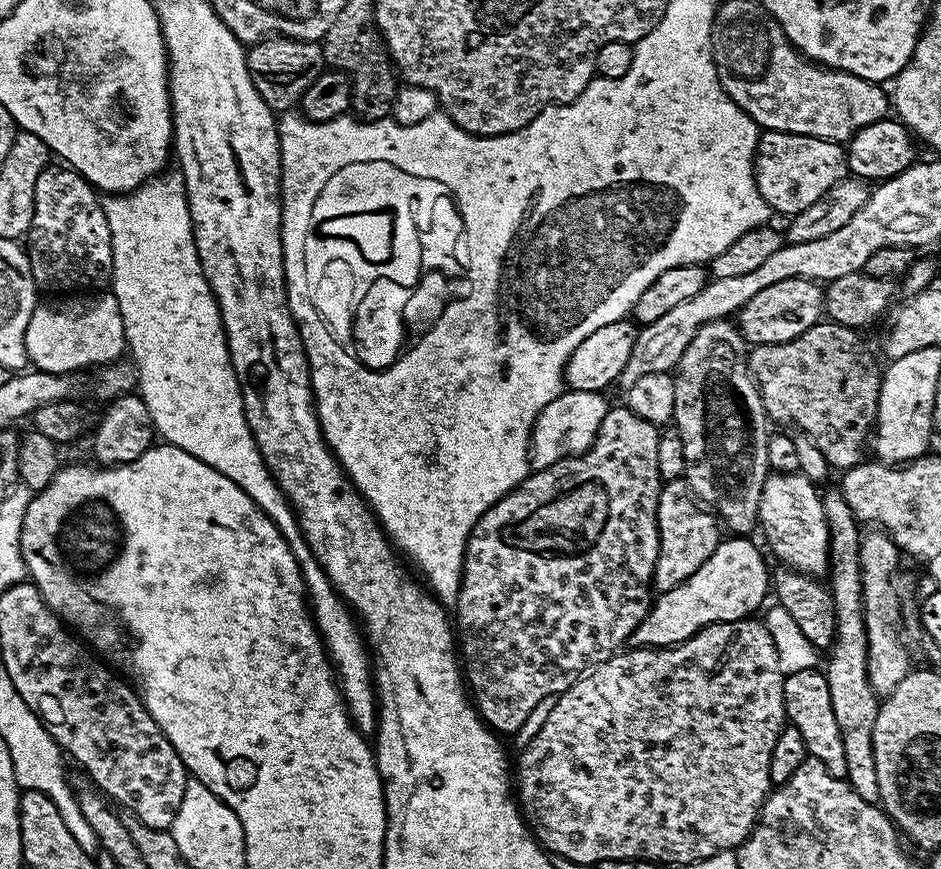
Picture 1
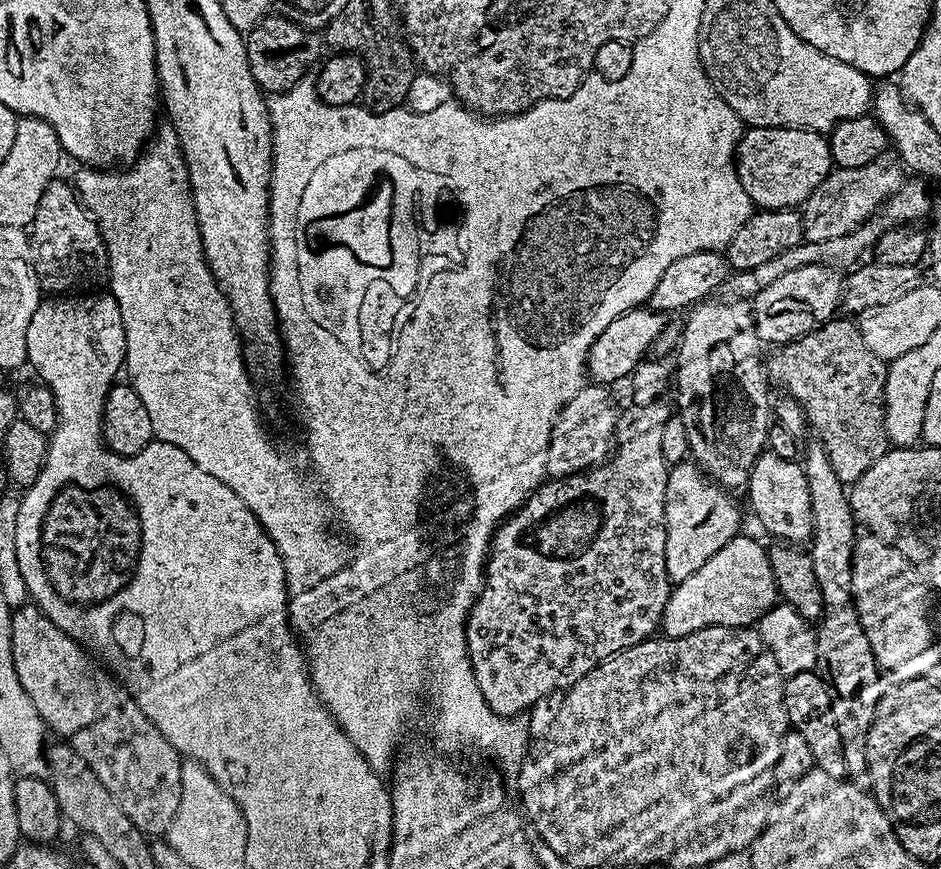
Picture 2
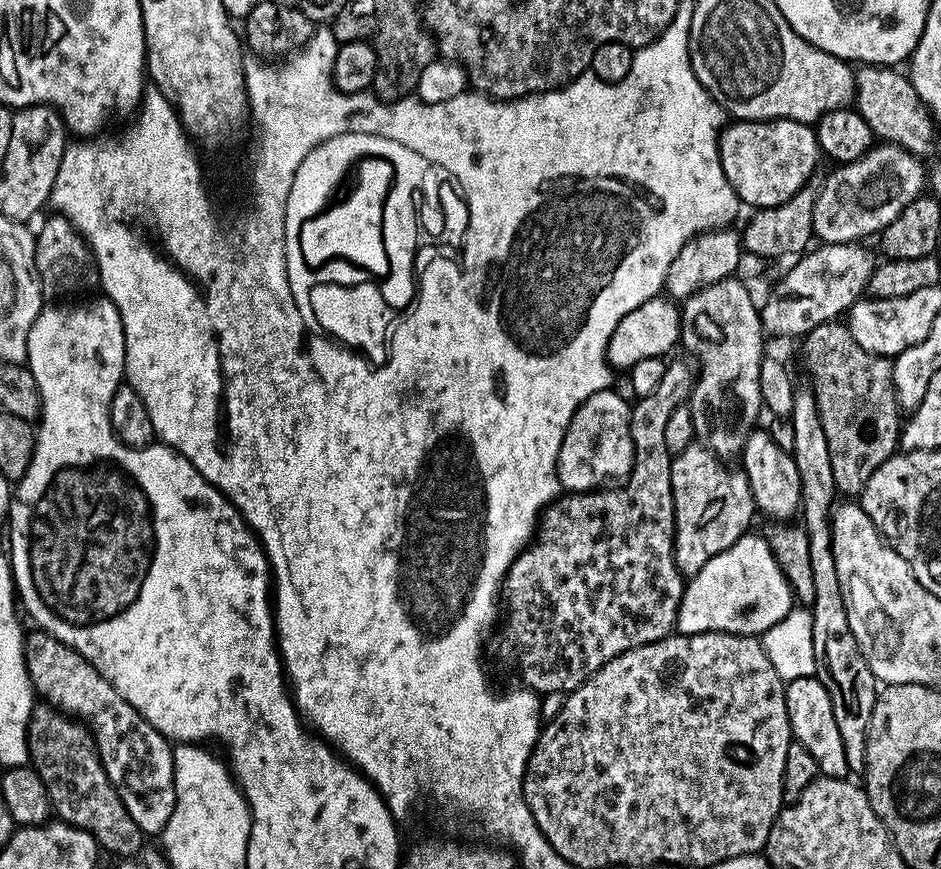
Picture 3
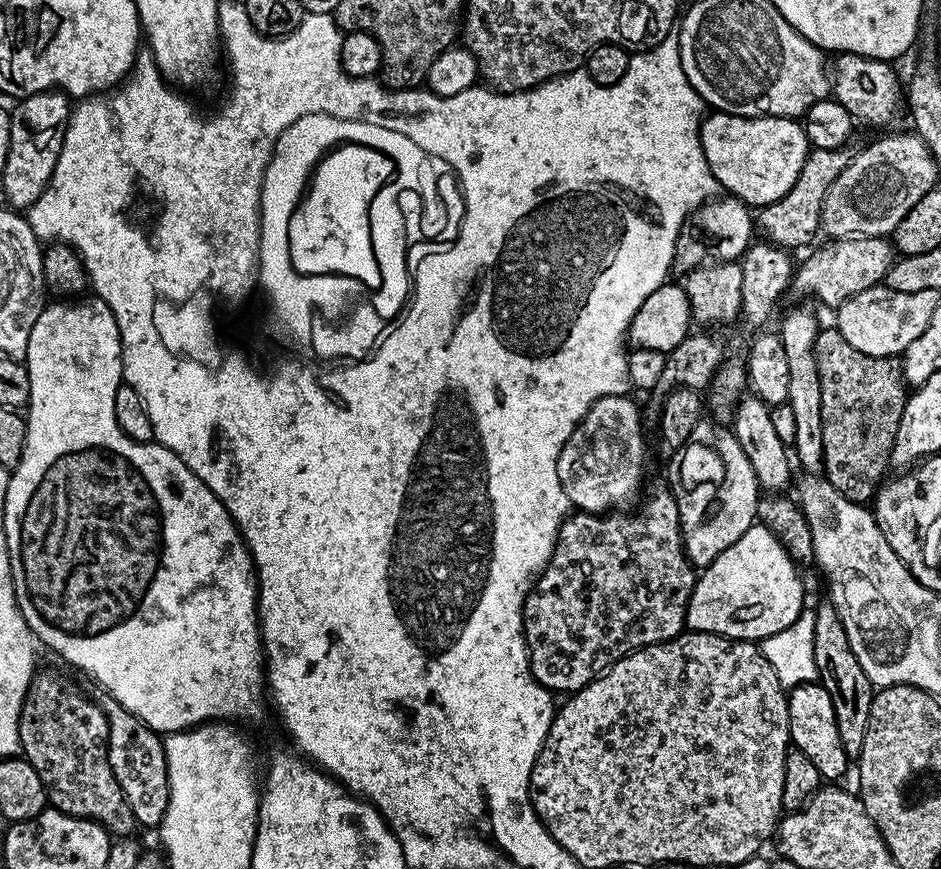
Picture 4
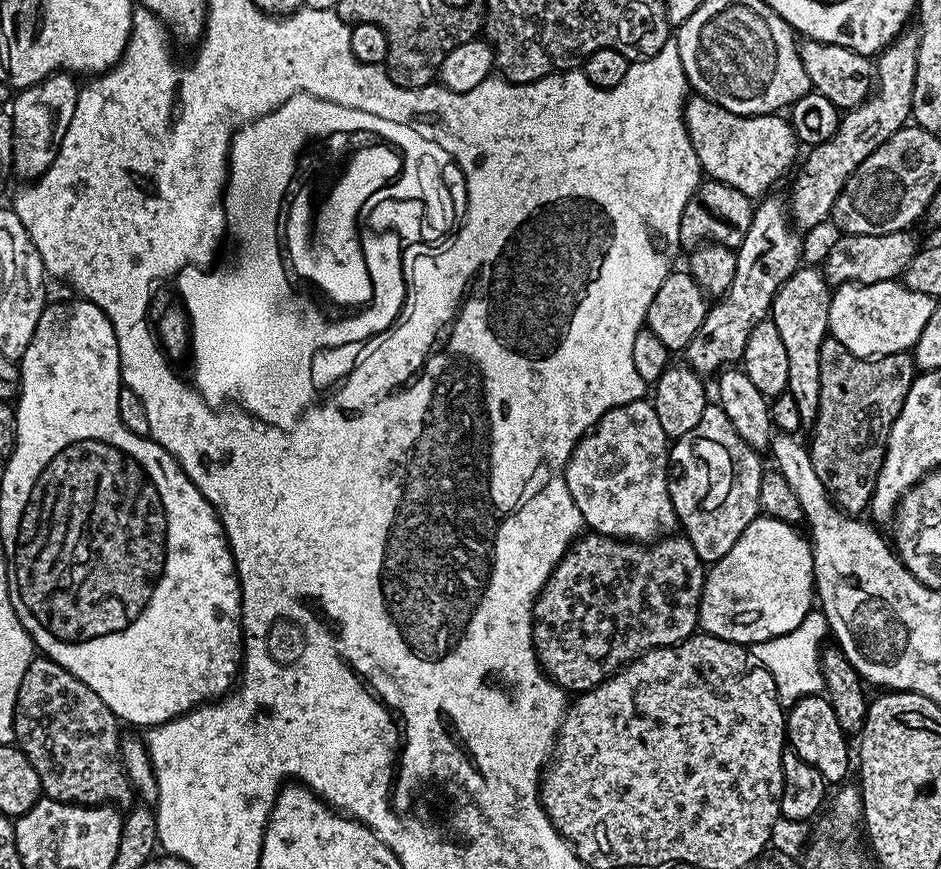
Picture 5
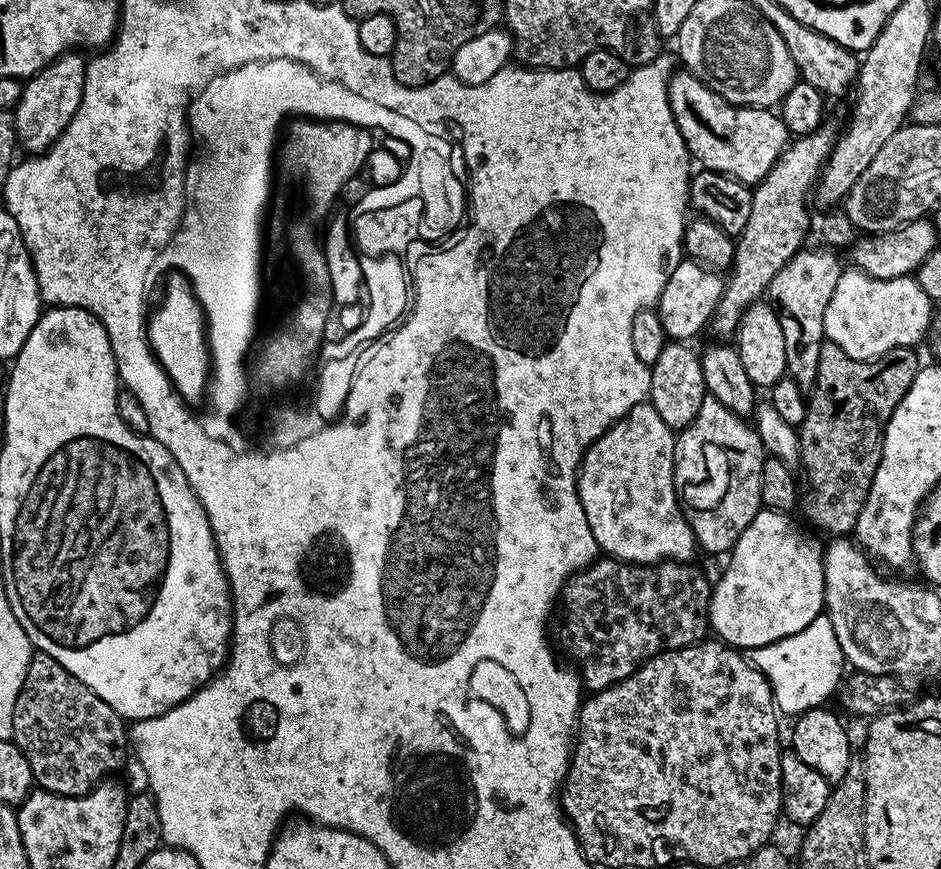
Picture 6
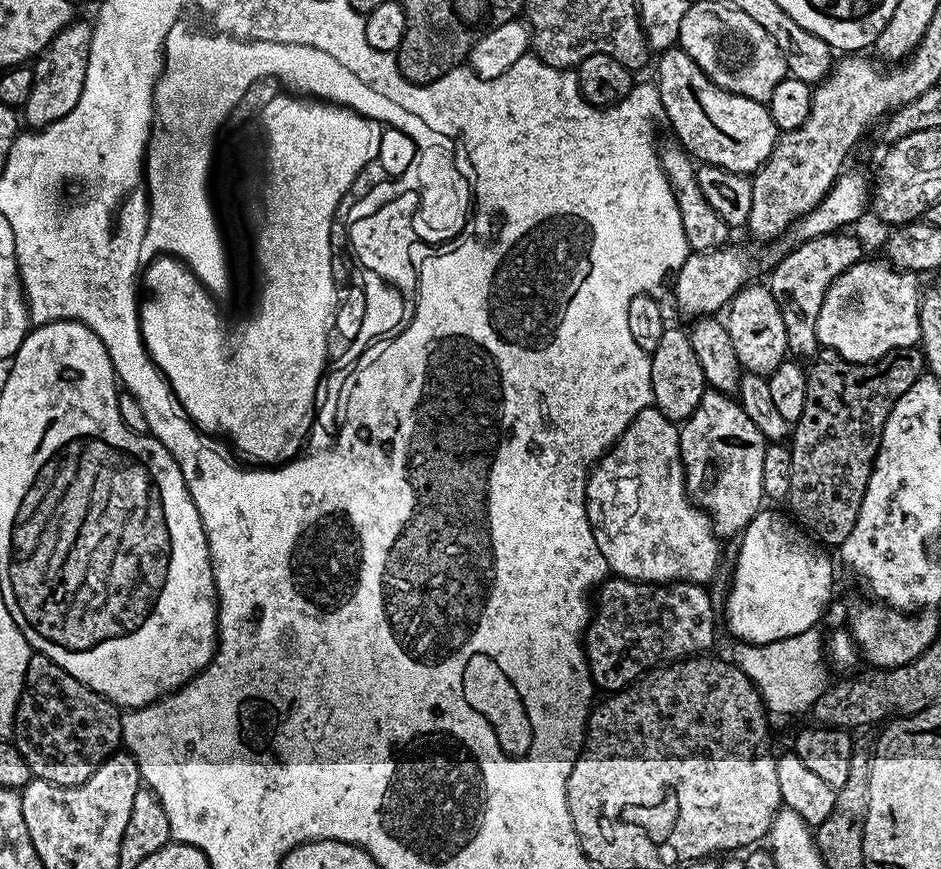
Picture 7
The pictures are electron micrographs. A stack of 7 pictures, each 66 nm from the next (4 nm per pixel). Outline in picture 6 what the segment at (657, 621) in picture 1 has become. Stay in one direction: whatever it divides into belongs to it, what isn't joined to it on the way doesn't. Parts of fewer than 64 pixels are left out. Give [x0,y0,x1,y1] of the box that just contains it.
[708,510,825,650]

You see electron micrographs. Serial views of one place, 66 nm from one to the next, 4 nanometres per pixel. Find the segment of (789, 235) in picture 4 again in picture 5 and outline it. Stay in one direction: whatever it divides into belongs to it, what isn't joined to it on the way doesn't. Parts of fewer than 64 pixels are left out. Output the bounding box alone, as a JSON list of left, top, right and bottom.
[790,30,918,230]

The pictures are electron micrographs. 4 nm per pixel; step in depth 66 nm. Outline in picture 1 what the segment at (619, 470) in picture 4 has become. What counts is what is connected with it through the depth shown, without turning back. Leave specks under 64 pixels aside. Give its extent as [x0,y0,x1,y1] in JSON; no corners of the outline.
[528,390,610,469]

